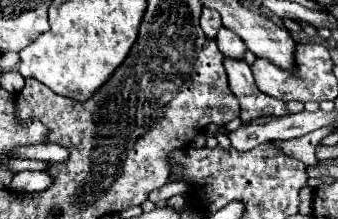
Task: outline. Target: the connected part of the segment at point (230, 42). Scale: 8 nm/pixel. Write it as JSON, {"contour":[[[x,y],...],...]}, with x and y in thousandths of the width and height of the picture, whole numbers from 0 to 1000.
{"contour":[[[657,128],[657,137],[645,146],[639,192],[645,192],[645,219],[657,228],[657,247],[663,247],[669,265],[722,274],[728,201],[716,201],[716,183],[704,183],[704,164],[692,164],[692,146],[680,146],[675,128]]]}

